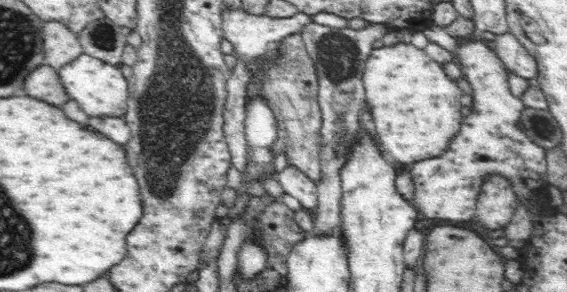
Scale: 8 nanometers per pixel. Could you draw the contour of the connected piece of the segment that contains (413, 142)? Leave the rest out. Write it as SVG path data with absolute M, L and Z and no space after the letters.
M399 42L393 46L374 48L365 63L362 80L381 151L385 152L394 164L405 168L412 163L443 155L443 151L461 127L461 97L464 94L456 82L445 74L441 64L433 61L425 50Z

